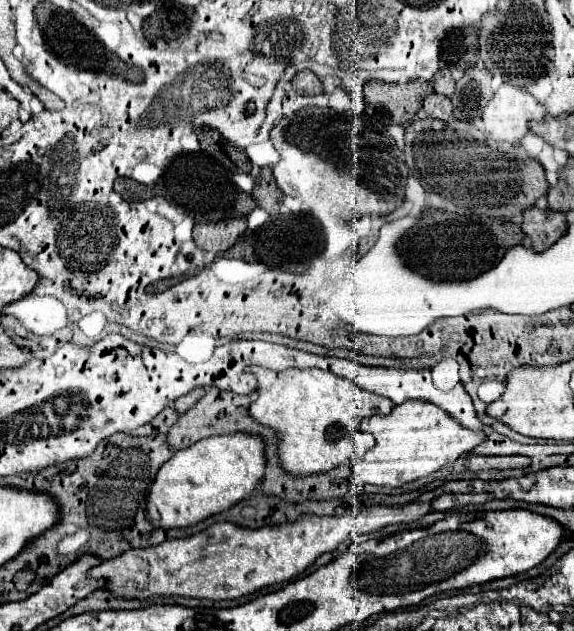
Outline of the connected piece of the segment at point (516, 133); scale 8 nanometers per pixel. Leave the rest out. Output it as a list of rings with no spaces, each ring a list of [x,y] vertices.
[[[503,85],[483,111],[483,127],[493,141],[519,143],[529,133],[529,121],[541,121],[549,111],[525,89]]]

